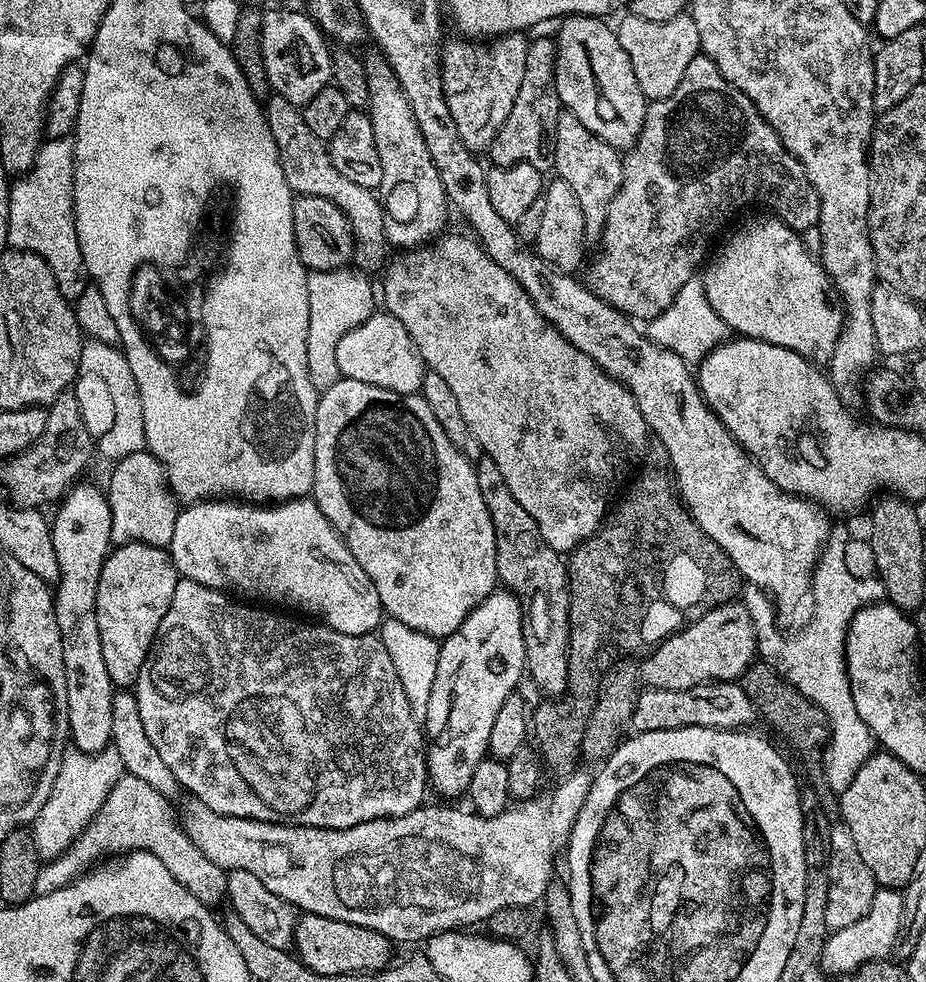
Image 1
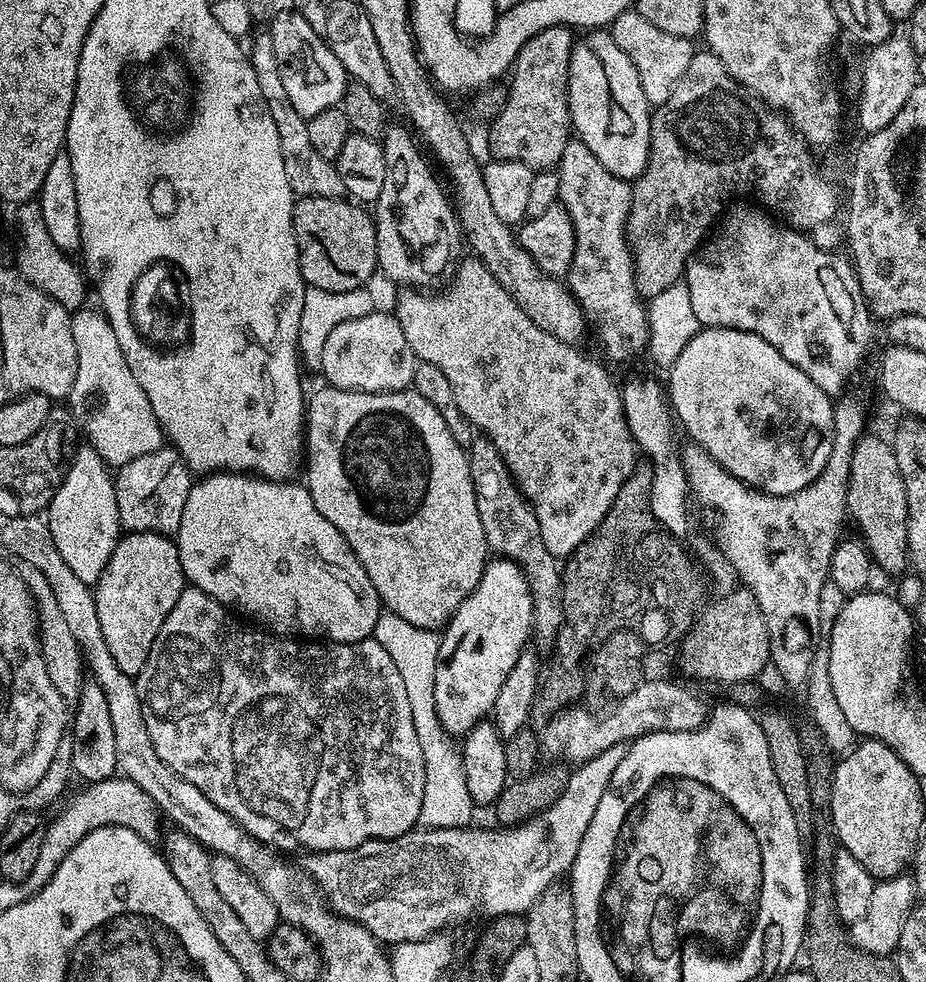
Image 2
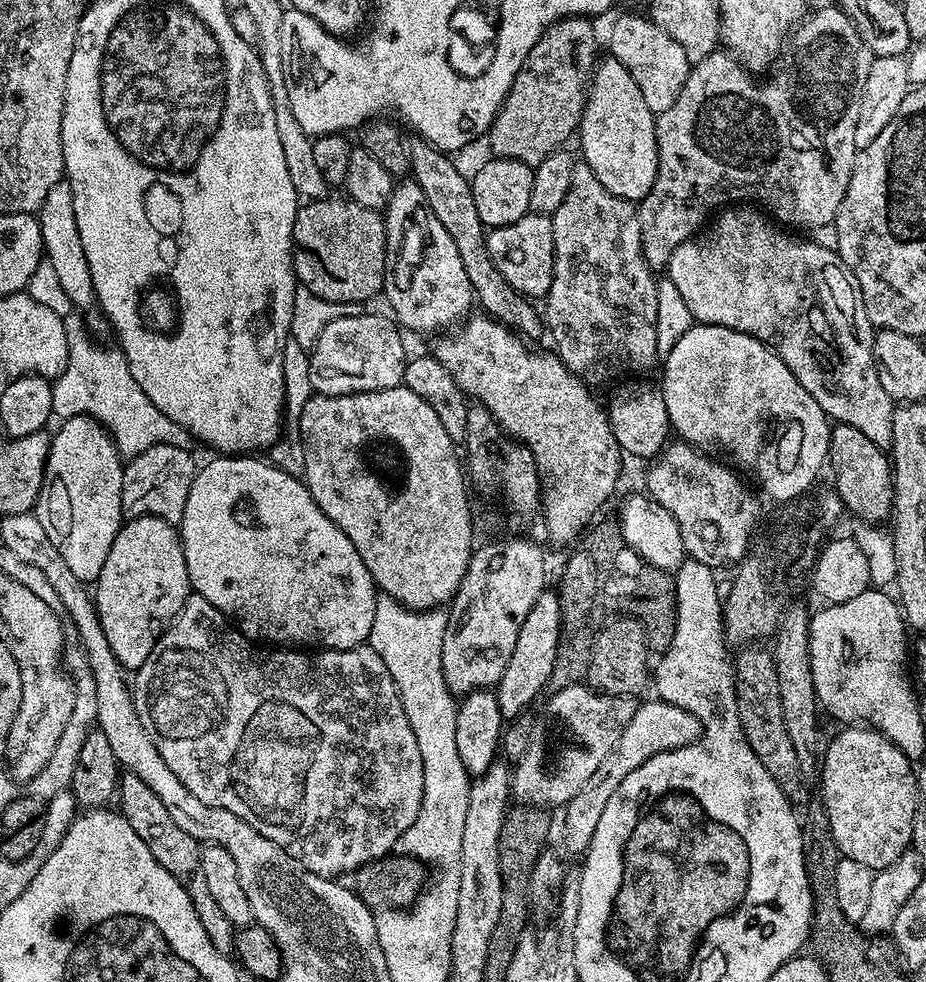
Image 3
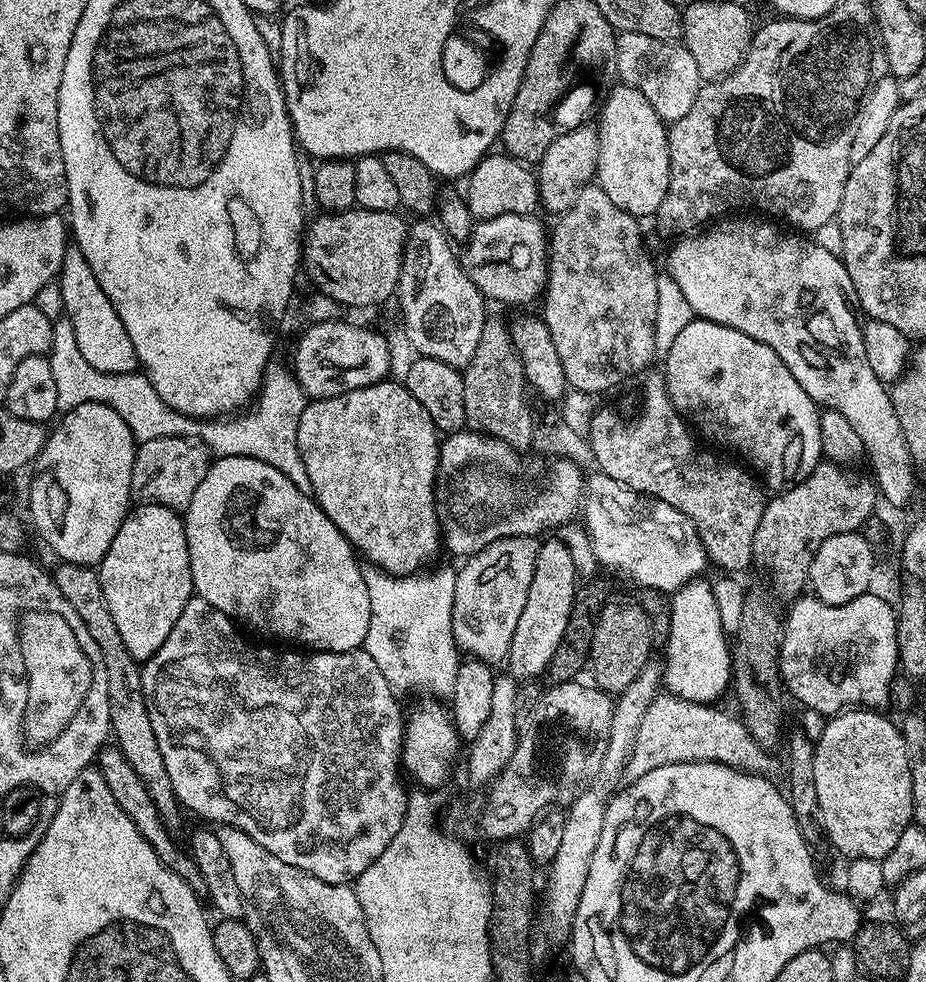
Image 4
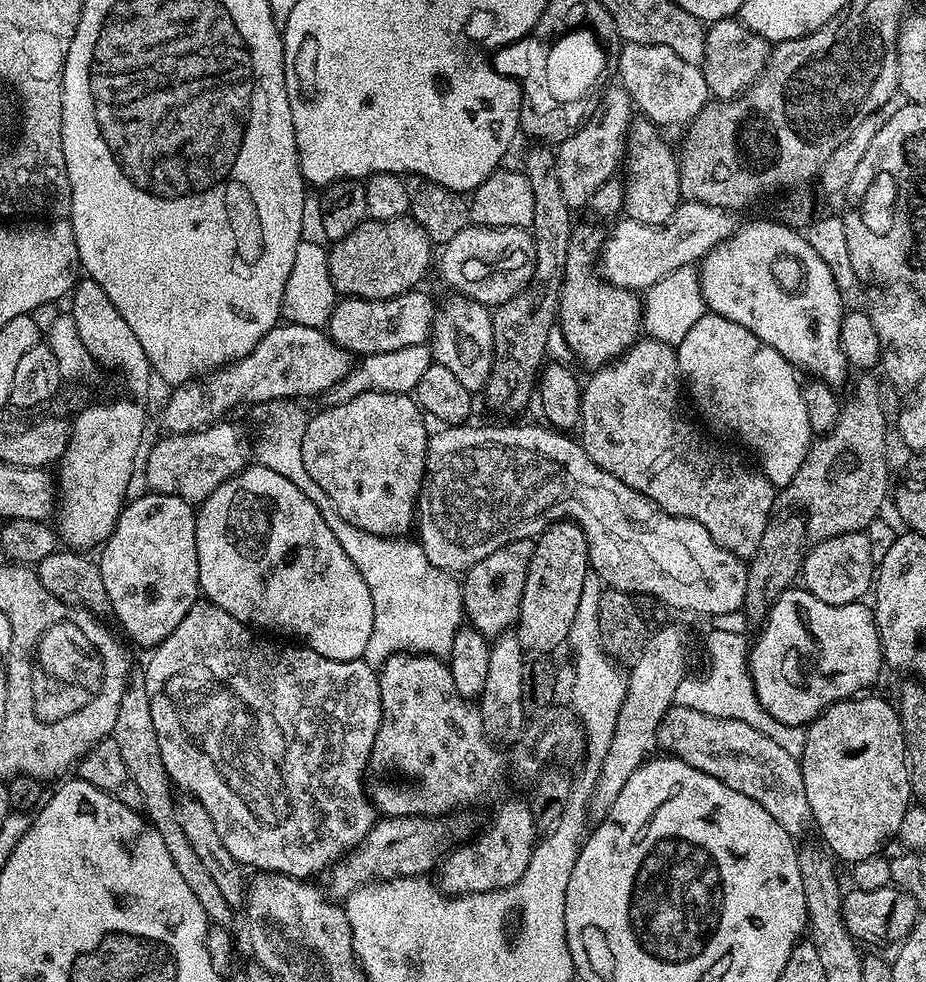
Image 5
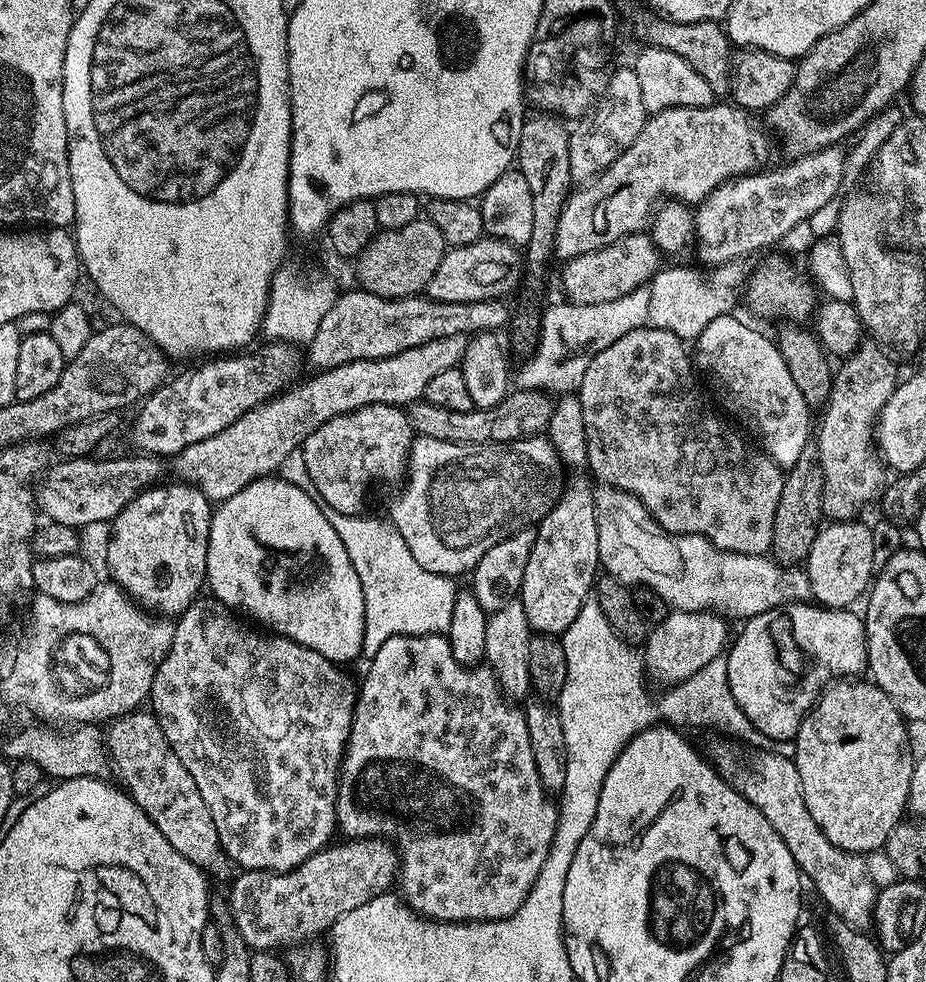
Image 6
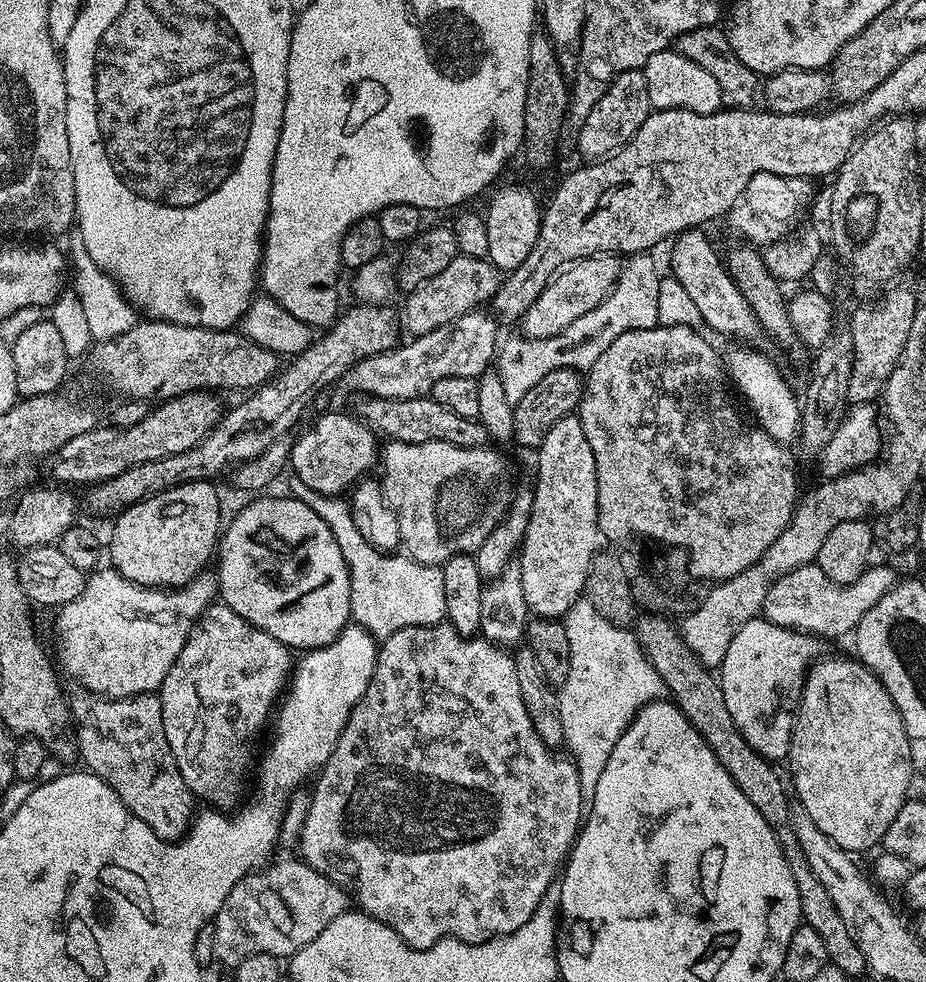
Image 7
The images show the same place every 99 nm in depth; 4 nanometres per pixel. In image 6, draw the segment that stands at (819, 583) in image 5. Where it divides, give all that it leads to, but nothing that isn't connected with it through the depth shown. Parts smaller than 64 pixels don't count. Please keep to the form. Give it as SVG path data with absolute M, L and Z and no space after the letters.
M859 519L825 523L810 546L808 581L813 599L823 607L851 609L852 603L869 591L878 568L876 540L871 530L860 523Z

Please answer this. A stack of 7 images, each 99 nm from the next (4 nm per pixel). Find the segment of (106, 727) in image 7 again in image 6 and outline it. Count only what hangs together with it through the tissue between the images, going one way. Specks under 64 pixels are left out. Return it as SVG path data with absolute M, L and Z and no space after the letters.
M137 710L111 721L106 728L106 747L119 787L152 819L154 826L158 826L162 838L213 881L231 881L234 865L220 844L218 826L214 826L214 818L210 818L210 806L202 802L202 794L198 794L190 770L186 770L178 758L155 715L148 710Z

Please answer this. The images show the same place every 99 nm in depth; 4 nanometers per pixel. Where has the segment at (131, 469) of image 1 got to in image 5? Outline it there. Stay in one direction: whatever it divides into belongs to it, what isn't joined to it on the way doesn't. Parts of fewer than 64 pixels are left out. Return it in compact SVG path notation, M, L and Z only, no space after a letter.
M217 422L200 432L168 434L147 452L142 460L142 476L151 491L182 498L187 504L199 506L218 490L222 482L236 476L249 463L250 448L243 444L244 436L236 424Z

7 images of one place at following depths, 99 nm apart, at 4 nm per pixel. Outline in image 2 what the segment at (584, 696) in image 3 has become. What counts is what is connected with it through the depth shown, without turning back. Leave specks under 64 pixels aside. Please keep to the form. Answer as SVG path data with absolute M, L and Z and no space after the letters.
M648 678L641 679L634 691L615 701L604 717L591 716L580 707L564 709L539 729L540 754L545 761L579 766L602 754L602 750L610 750L610 746L631 742L649 732L692 732L704 727L710 716L709 705L704 705L690 689L668 680Z

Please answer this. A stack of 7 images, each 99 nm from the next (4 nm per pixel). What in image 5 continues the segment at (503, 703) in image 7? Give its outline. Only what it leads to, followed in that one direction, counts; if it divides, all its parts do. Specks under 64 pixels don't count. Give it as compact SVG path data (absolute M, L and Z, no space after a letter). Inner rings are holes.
M399 652L379 665L378 675L382 722L366 773L366 791L377 813L443 817L499 782L504 756L485 730L479 707L458 694L441 657ZM527 799L504 804L492 816L480 837L453 847L439 865L439 885L448 894L469 892L503 892L512 890L523 881L538 843L536 820Z

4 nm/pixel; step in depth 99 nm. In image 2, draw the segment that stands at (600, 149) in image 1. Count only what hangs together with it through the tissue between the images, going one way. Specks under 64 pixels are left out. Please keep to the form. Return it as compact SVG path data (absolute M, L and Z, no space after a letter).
M578 138L569 139L566 150L562 150L562 158L558 165L560 174L559 203L570 214L570 222L574 226L574 258L566 283L572 296L579 302L584 312L587 325L604 350L605 356L614 362L624 362L647 349L648 313L645 301L637 290L635 261L632 250L628 247L626 225L630 206L632 205L632 184L618 178L594 158L590 146L586 146Z

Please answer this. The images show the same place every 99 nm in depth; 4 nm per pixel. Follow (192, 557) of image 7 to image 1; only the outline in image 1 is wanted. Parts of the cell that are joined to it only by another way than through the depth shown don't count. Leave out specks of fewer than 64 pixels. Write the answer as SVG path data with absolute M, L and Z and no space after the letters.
M121 544L109 551L104 560L96 591L98 634L102 634L102 658L113 685L128 690L135 685L156 631L170 610L178 573L171 555L165 549L145 544Z

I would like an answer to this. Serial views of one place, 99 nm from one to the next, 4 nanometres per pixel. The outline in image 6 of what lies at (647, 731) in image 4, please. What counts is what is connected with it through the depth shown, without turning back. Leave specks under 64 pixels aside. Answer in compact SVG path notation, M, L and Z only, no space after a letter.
M731 739L716 740L712 744L710 763L724 781L742 793L774 826L778 838L786 842L786 850L794 857L801 873L816 887L818 895L831 915L838 916L850 926L864 930L873 923L878 890L866 874L864 856L844 852L822 834L818 822L814 822L810 810L806 810L806 798L802 794L802 778L798 778L795 759L777 756L771 750L756 750L753 756L744 757L736 752L737 745Z

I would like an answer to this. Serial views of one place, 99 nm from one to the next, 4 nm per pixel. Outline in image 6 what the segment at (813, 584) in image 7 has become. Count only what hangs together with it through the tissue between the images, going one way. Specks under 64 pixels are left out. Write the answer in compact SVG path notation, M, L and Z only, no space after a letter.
M600 486L595 489L596 521L598 522L598 554L601 569L629 586L643 586L661 596L669 609L682 612L715 612L725 618L743 622L766 610L783 604L808 602L813 599L808 573L800 566L776 563L771 555L738 554L714 546L705 536L668 532L656 523L636 496L621 488Z

